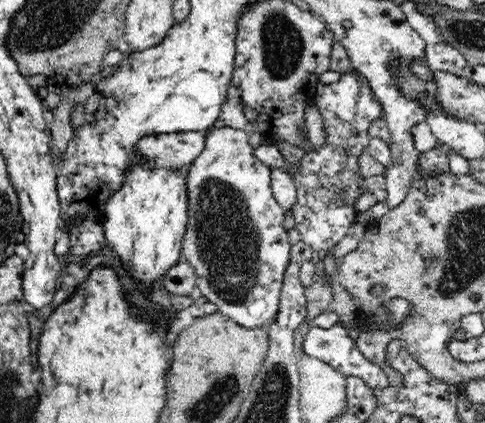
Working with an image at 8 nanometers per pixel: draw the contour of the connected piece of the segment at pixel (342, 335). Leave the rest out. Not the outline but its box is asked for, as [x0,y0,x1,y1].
[303,322,391,389]

